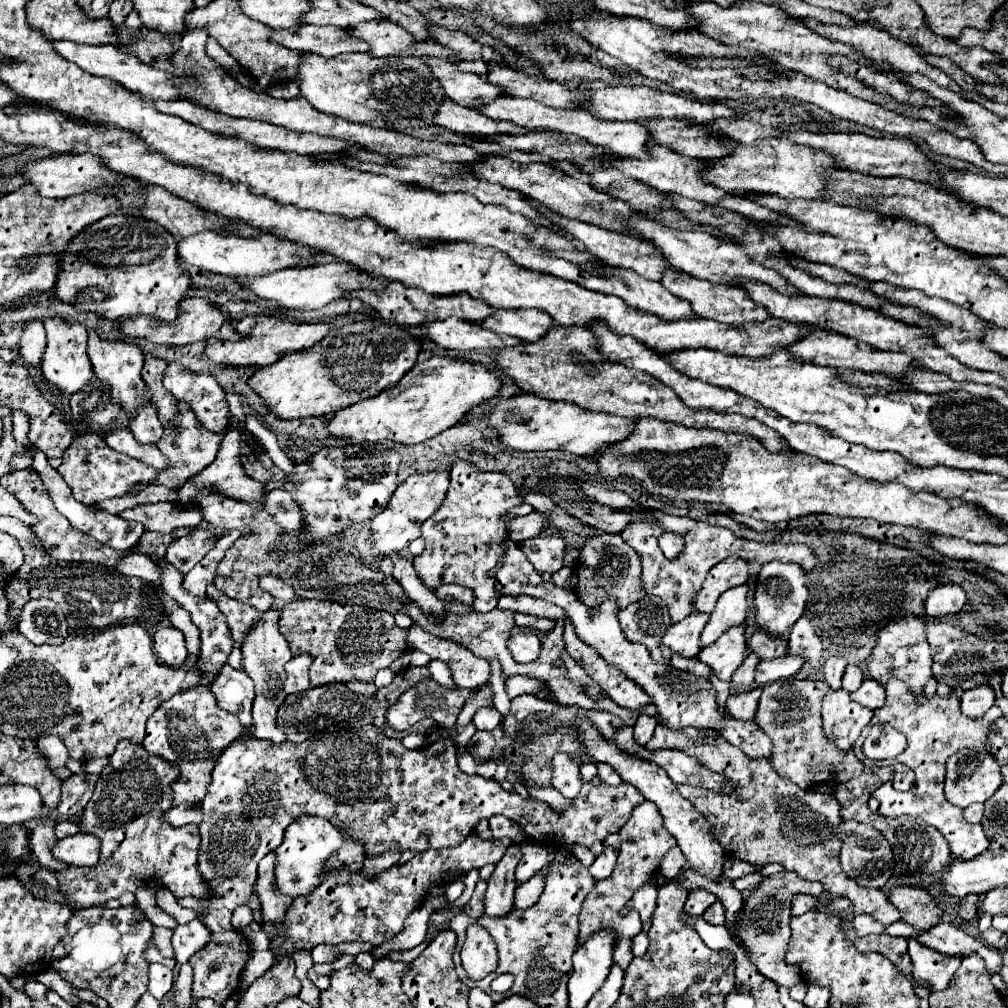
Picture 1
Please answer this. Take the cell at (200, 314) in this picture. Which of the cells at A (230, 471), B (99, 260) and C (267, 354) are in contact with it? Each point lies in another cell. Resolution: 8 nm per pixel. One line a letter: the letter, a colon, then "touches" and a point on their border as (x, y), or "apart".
A: apart
B: touches (157, 318)
C: touches (231, 340)

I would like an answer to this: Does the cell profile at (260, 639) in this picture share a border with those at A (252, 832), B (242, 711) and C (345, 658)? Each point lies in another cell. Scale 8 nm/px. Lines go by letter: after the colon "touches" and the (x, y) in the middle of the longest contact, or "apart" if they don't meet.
A: touches (268, 740)
B: touches (254, 694)
C: touches (283, 634)

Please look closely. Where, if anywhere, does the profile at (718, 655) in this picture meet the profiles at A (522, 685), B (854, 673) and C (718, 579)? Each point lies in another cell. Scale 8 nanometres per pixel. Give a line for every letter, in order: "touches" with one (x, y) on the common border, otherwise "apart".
A: apart
B: apart
C: apart

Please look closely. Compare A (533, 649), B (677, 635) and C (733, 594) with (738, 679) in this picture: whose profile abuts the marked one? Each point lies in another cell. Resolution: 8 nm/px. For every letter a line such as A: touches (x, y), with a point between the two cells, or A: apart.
A: apart
B: apart
C: apart

